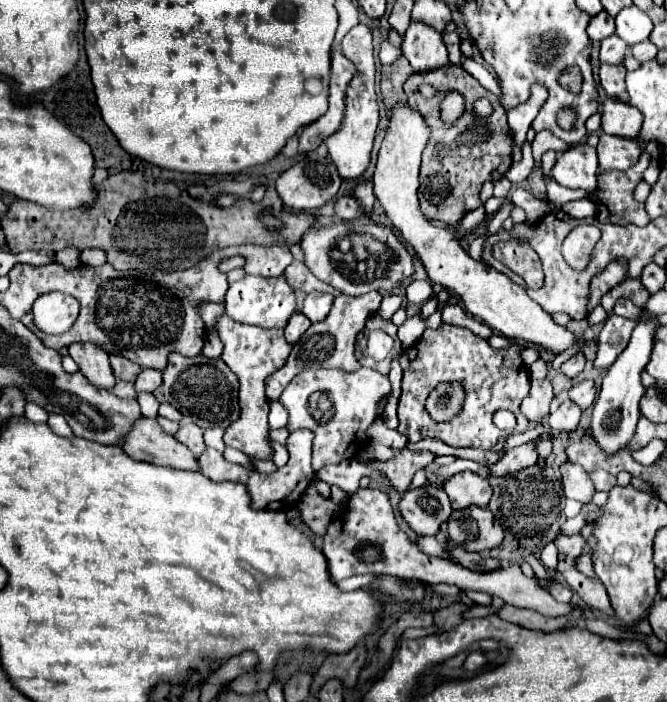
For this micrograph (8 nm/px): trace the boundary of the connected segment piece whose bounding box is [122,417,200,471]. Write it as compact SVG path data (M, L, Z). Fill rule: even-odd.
M140 419L134 425L134 429L126 435L122 449L138 461L186 471L200 469L198 457L194 457L194 453L176 437L164 433L156 419Z

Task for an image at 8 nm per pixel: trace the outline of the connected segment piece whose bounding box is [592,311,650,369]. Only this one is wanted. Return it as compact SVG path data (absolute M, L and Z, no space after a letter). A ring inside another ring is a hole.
M642 311L636 319L622 319L618 315L610 315L598 335L598 351L596 351L596 359L592 361L592 365L596 369L610 367L614 359L626 349L626 343L630 341L634 327L642 319L648 319L648 317L650 317L648 311Z

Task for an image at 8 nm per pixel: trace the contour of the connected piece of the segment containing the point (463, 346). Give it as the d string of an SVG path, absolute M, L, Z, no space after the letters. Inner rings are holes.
M444 323L440 329L426 329L422 337L402 355L402 395L398 403L398 433L406 435L410 443L424 437L434 437L450 447L476 447L494 449L502 437L500 429L494 427L492 415L498 409L516 413L518 433L528 429L528 419L520 411L520 401L530 391L530 375L520 357L524 345L512 343L506 349L492 349L484 339L472 331ZM440 381L462 381L466 387L464 409L450 423L434 423L424 411L428 393Z

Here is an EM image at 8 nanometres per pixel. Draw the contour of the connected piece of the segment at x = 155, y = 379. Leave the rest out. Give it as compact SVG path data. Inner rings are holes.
M142 369L136 379L136 391L154 391L162 385L162 371L156 369Z

